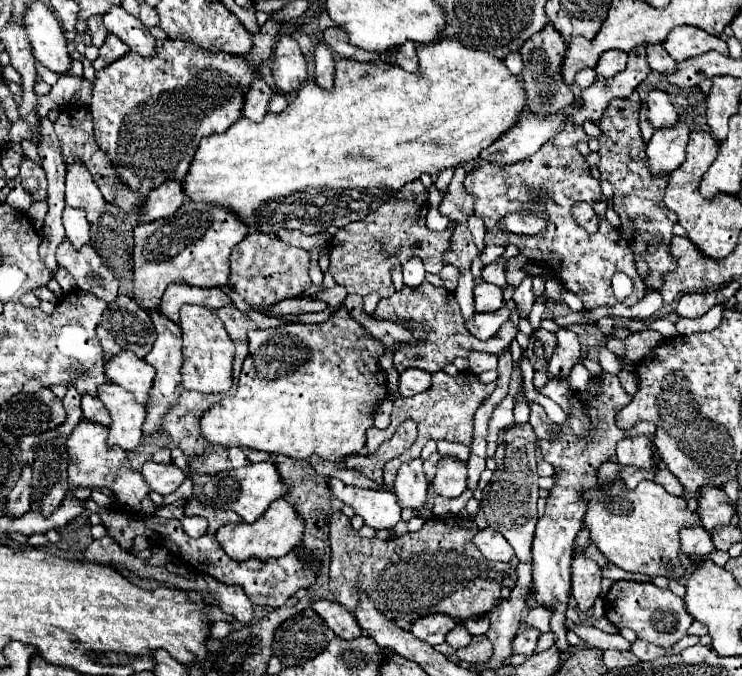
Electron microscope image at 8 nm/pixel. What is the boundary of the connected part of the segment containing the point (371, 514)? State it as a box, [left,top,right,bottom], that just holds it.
[330,478,402,530]

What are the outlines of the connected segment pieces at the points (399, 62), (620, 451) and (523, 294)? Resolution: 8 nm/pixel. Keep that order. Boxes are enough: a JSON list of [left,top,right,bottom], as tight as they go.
[[392,42,418,72],[616,436,656,470],[512,278,534,316]]

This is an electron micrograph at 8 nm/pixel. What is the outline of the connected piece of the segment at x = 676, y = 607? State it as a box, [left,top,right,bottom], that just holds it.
[604,580,694,648]

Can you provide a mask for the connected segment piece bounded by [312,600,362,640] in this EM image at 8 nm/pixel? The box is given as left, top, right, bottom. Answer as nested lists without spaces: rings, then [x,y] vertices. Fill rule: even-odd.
[[[318,600],[312,604],[312,610],[324,618],[328,628],[332,628],[336,636],[344,640],[354,640],[362,636],[362,630],[358,628],[358,622],[354,620],[354,616],[340,604],[330,600]]]

